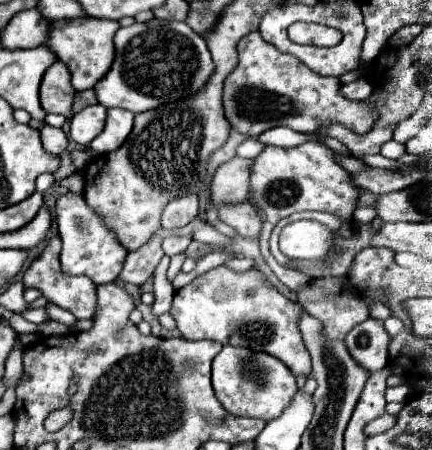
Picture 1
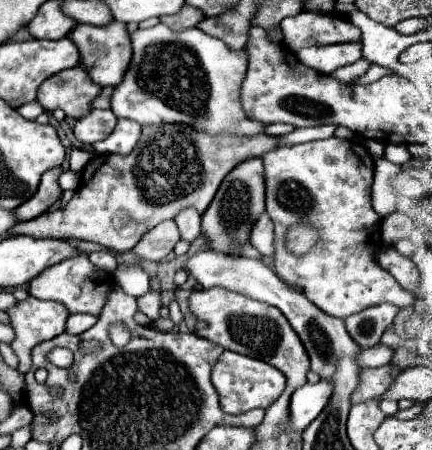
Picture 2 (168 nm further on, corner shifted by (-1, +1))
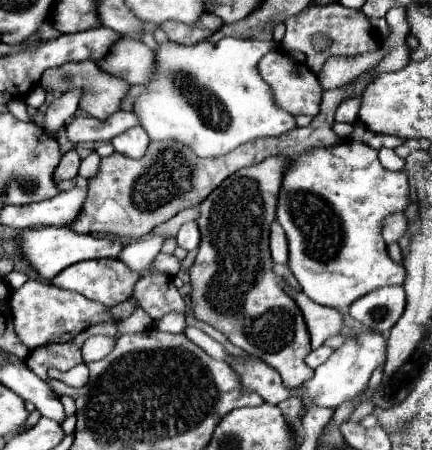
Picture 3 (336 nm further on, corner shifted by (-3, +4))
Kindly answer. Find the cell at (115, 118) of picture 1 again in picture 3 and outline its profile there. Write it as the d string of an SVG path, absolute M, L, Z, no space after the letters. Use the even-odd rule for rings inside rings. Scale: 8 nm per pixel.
M134 126L122 134L118 134L118 138L112 138L112 146L116 152L130 156L130 158L140 158L146 148L148 148L148 134L142 126Z

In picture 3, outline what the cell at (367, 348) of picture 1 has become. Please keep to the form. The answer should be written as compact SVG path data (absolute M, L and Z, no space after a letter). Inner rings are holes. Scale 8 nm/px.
M386 286L382 290L366 294L364 298L358 298L350 306L350 316L364 328L384 334L398 322L398 318L404 312L404 306L406 306L404 288Z

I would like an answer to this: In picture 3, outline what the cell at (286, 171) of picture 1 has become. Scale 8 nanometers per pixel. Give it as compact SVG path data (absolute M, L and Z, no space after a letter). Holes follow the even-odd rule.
M346 140L338 146L308 150L306 154L296 154L288 158L282 188L278 194L276 220L288 238L288 268L298 280L302 292L314 302L346 310L358 298L378 290L382 286L402 286L406 270L396 264L388 252L382 238L384 218L396 212L404 212L408 206L408 178L404 172L390 172L378 162L378 152L362 142Z

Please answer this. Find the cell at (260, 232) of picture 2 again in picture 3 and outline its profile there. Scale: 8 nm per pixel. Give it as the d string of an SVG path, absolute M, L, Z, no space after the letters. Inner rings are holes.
M276 220L272 222L272 228L270 228L270 254L272 254L272 260L278 264L286 264L286 260L288 260L286 234Z

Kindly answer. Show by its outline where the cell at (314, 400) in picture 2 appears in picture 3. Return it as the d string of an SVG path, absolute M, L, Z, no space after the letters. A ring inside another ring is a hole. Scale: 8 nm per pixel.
M364 332L364 334L360 334L360 338L356 338L356 336L348 336L348 338L350 340L344 346L340 346L322 366L318 366L314 370L314 376L302 384L306 408L314 408L314 406L336 408L344 400L356 396L368 384L372 370L384 362L386 340L382 338L382 334Z

